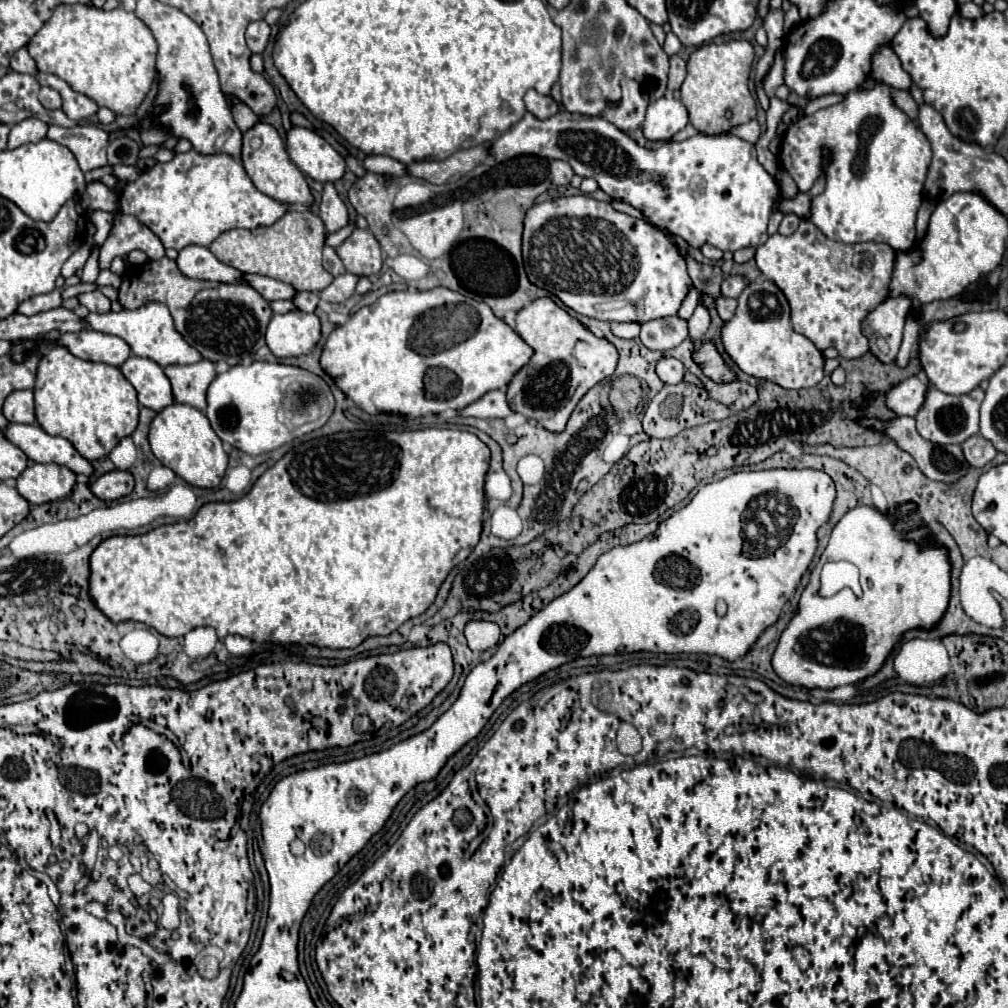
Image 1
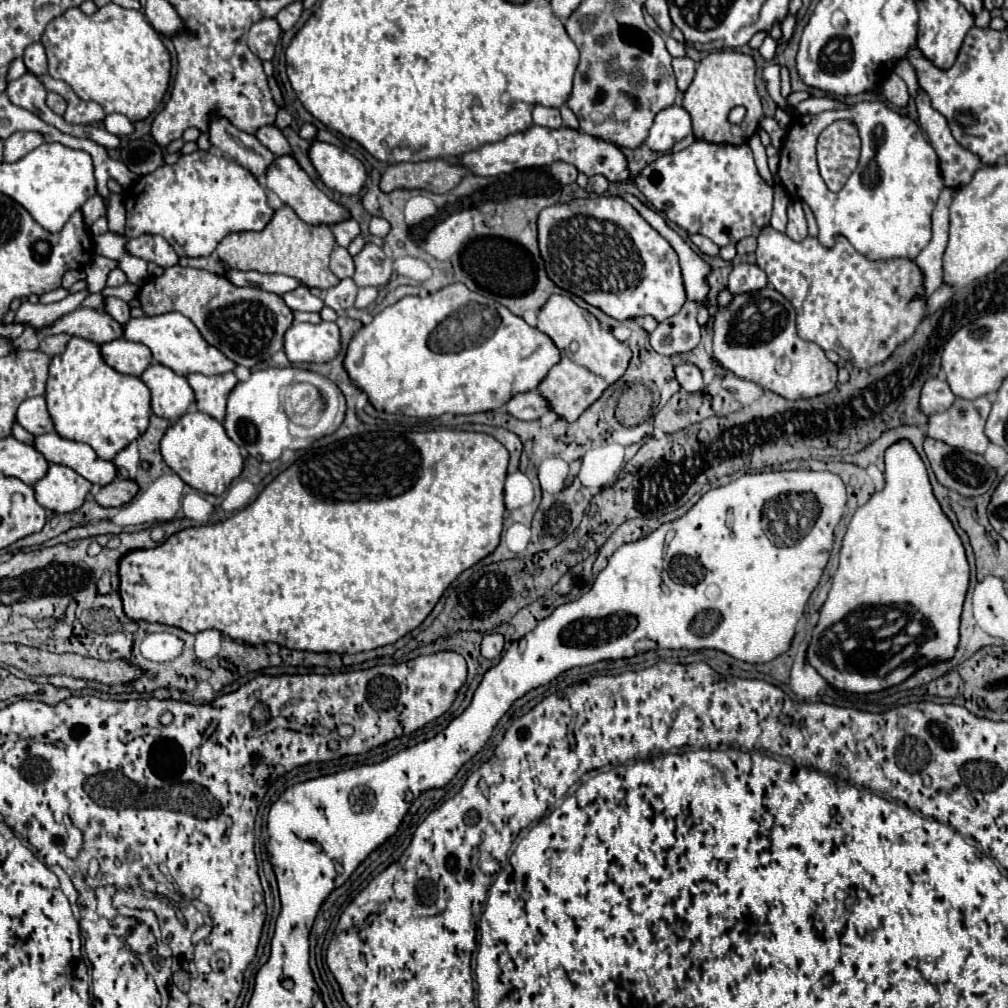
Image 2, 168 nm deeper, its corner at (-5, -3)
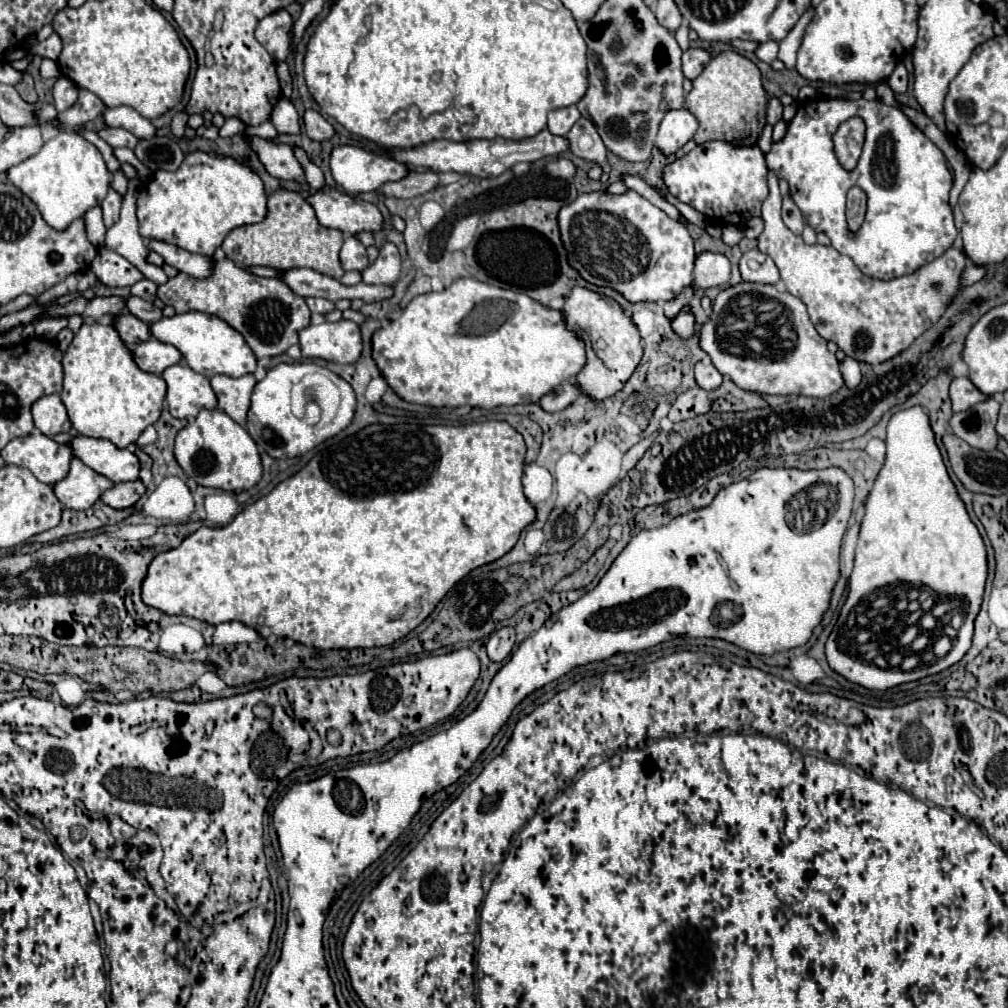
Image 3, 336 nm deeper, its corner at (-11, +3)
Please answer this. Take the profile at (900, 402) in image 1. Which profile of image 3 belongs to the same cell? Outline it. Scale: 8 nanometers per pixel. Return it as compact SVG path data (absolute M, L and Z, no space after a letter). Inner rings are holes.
M955 377L951 381L951 387L949 387L949 397L951 397L951 403L953 403L953 411L965 411L969 407L973 407L975 403L987 399L981 391L975 389L975 385L967 379L967 377Z

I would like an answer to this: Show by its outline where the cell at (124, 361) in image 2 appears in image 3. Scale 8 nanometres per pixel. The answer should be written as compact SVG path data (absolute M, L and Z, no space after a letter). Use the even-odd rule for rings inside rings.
M157 339L141 341L141 345L135 345L131 353L141 371L155 373L155 375L161 375L167 367L181 361L181 353L173 345L161 343Z

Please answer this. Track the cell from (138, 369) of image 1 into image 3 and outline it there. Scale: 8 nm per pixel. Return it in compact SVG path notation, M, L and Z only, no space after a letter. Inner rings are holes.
M177 363L165 369L163 381L167 383L165 399L169 413L177 419L191 419L201 409L215 409L217 405L209 379L189 369L185 363Z

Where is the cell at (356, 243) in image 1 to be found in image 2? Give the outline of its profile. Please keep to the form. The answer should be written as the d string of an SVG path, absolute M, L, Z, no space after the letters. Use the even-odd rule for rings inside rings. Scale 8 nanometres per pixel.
M367 243L363 247L363 251L355 257L355 275L353 281L357 283L357 287L383 287L387 285L393 269L391 269L393 261L385 255L385 251L375 245L375 243Z

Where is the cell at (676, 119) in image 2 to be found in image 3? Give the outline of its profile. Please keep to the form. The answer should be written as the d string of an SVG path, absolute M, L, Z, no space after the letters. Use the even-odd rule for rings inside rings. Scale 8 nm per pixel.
M685 107L671 109L661 121L655 145L665 155L671 155L677 149L681 149L689 139L693 139L695 131L697 131L697 119L689 109Z

